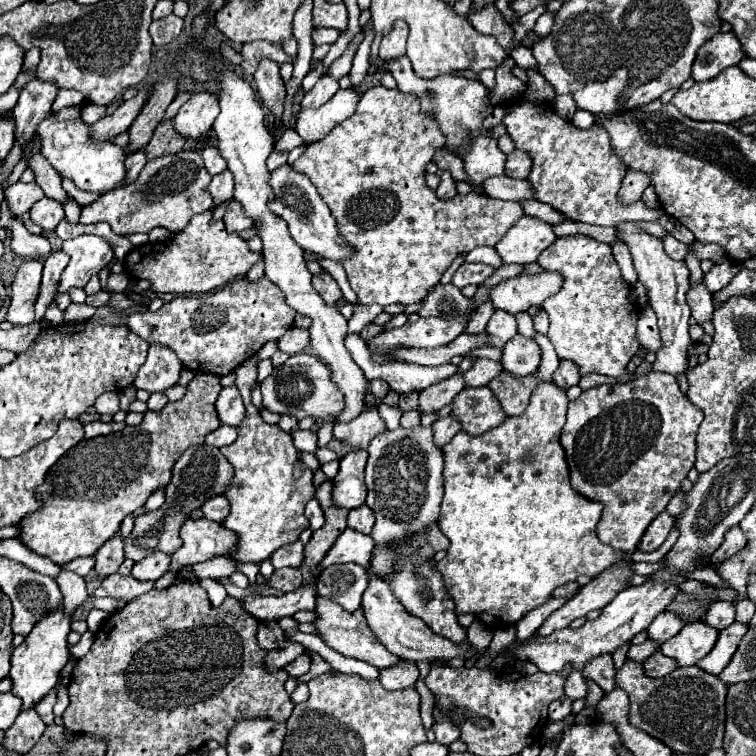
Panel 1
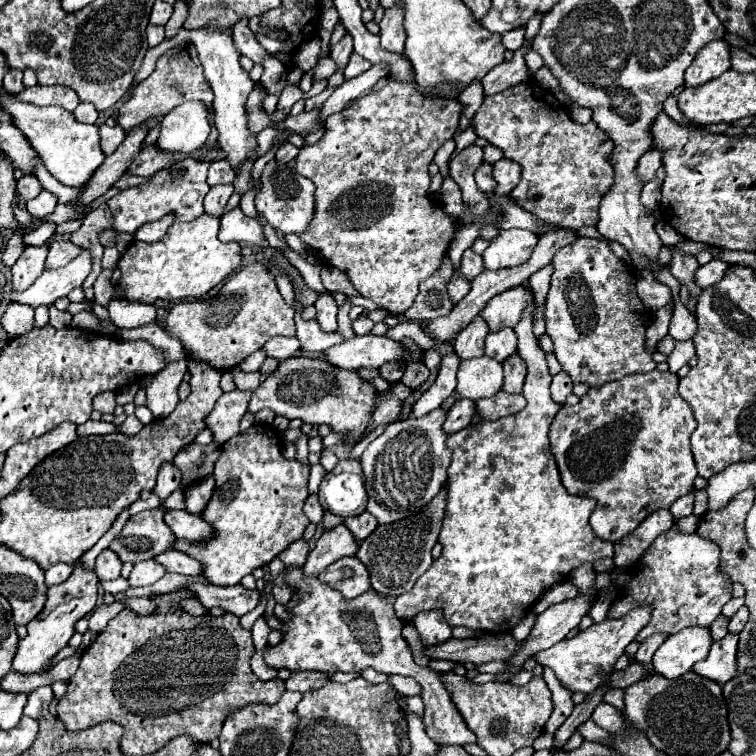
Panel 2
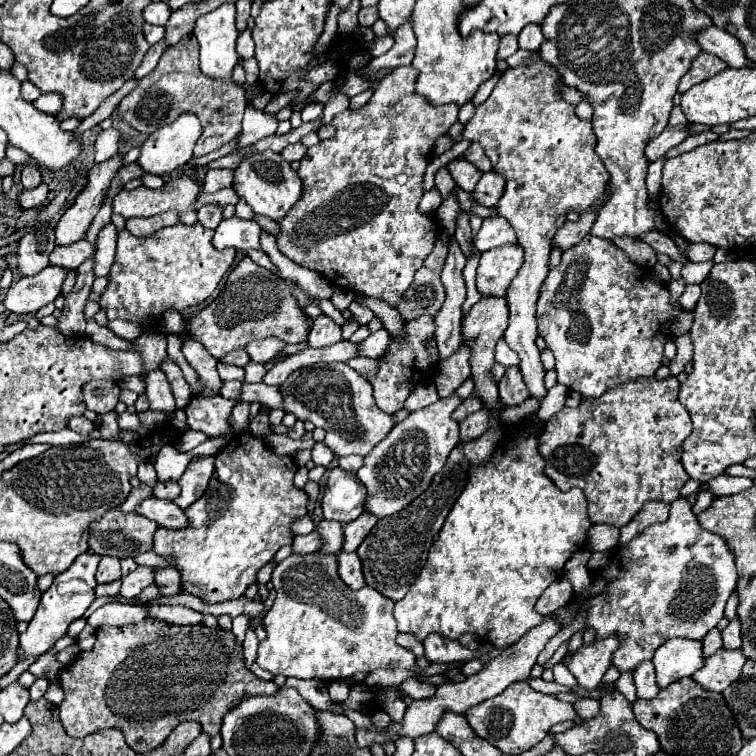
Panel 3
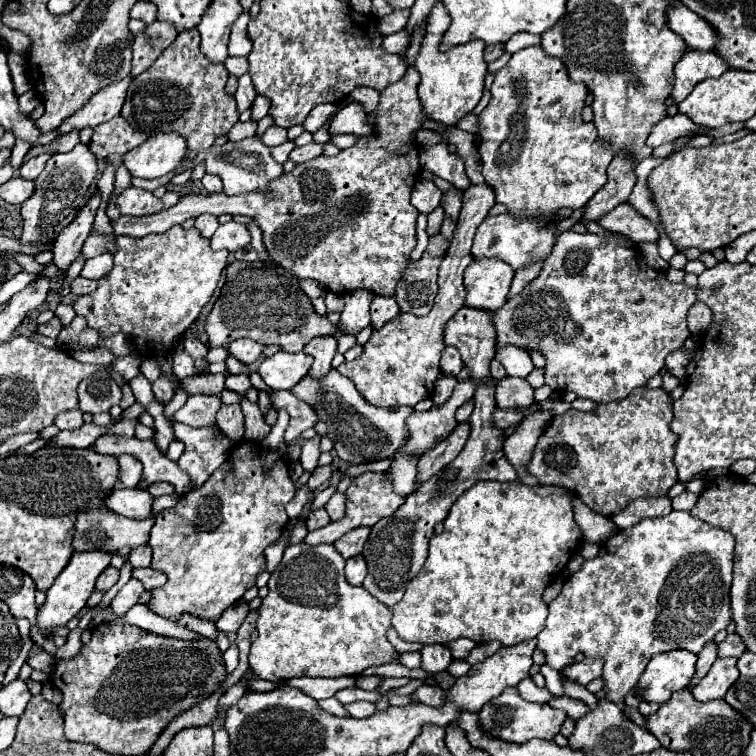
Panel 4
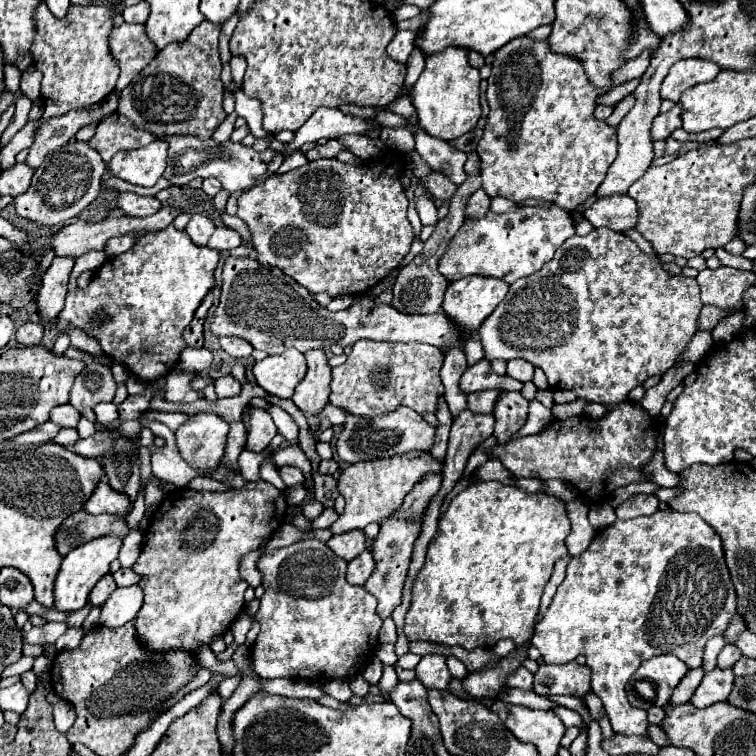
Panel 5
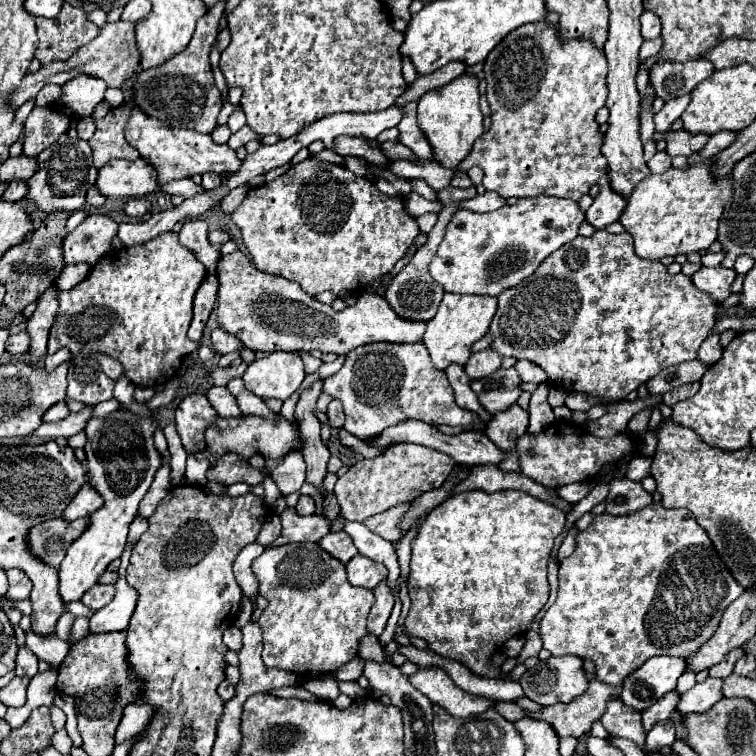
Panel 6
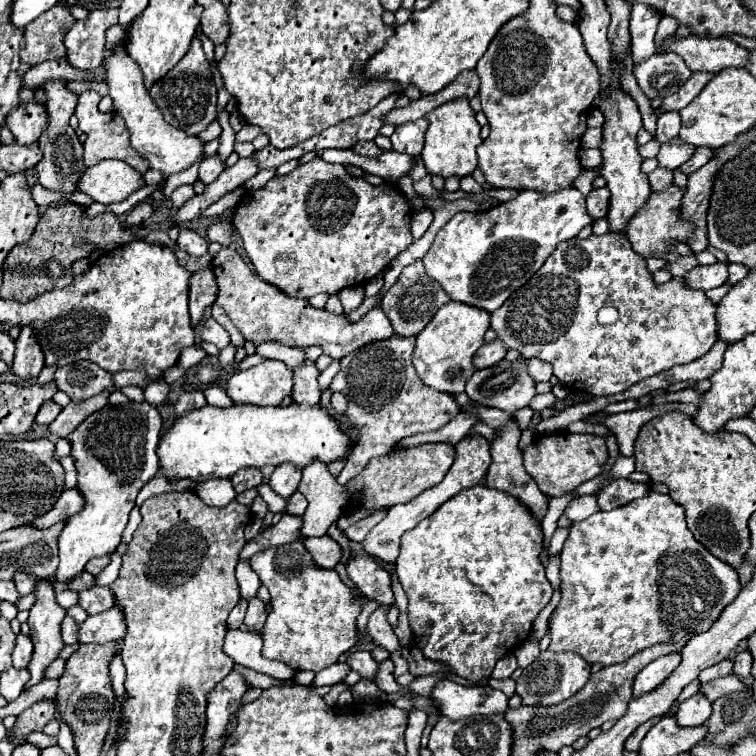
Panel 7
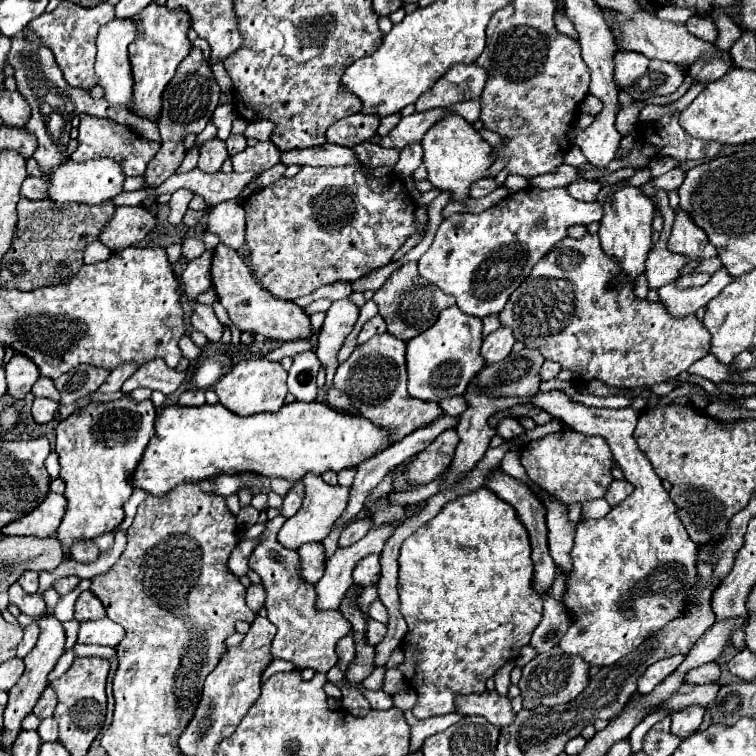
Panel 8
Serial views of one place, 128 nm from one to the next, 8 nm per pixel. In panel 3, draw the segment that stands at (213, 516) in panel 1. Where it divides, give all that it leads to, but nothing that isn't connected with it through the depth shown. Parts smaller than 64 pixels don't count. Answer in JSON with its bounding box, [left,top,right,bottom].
[174,458,216,508]

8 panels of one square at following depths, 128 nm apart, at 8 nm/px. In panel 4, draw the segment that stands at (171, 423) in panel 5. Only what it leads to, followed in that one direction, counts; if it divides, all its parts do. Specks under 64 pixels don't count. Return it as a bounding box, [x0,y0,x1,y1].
[107,394,222,438]

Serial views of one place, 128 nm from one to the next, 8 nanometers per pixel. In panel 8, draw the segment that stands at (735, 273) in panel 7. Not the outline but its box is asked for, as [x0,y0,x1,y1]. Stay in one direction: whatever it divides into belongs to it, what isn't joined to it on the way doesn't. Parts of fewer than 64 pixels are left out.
[658,268,732,318]

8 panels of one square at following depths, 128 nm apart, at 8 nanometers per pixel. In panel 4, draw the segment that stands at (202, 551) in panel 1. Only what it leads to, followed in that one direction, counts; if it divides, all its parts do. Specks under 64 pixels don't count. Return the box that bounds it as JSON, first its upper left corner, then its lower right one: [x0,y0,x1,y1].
[104,488,154,520]

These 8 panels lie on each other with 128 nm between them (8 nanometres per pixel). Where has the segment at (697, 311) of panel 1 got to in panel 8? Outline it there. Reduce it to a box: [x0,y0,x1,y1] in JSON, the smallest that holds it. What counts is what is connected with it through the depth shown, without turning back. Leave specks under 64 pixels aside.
[564,145,600,202]

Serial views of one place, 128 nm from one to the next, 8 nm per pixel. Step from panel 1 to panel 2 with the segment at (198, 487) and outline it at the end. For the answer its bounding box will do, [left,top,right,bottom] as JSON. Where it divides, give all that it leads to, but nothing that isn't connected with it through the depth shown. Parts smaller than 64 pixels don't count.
[108,444,220,564]

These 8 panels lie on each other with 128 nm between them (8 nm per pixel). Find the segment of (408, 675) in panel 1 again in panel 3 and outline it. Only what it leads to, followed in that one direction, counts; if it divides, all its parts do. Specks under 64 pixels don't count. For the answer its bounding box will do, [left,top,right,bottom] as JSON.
[400,678,436,700]

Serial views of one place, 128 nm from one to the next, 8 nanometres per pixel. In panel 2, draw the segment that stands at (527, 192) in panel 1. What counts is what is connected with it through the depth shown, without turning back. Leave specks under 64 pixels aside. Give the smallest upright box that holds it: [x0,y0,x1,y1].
[474,162,496,192]

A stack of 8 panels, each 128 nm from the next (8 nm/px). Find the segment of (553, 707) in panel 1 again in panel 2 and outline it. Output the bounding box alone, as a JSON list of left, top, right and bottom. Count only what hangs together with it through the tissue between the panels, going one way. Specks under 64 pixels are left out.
[542,666,574,734]

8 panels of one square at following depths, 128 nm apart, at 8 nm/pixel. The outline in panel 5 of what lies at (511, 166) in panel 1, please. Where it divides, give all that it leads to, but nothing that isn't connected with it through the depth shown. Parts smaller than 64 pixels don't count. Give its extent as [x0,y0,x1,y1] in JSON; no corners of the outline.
[330,188,490,418]

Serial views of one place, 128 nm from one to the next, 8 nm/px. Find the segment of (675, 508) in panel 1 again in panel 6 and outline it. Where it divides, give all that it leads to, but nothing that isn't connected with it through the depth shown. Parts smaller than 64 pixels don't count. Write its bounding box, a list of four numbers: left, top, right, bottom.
[540,502,744,748]

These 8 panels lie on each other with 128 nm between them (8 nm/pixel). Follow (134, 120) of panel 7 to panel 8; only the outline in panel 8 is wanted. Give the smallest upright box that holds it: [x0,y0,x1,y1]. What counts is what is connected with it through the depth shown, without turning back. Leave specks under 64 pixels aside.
[96,18,136,106]

